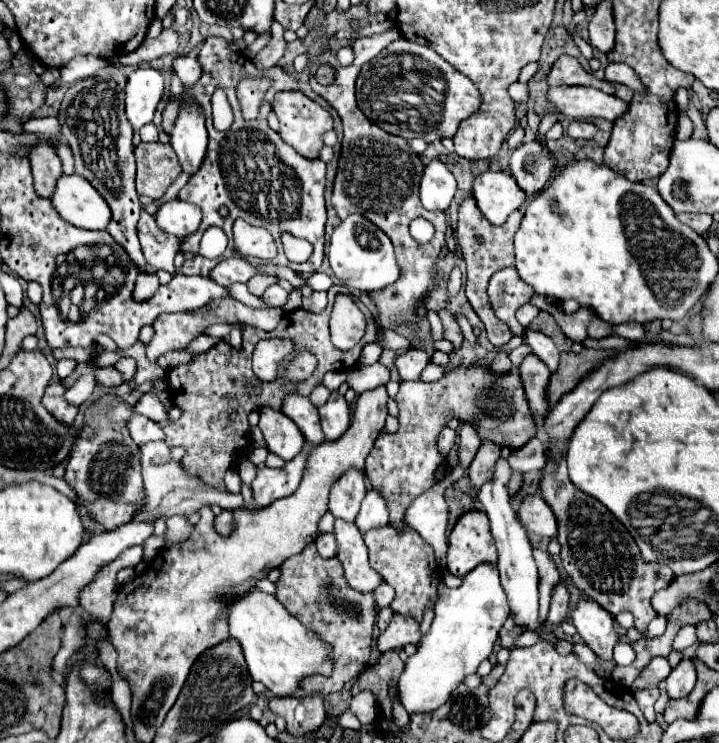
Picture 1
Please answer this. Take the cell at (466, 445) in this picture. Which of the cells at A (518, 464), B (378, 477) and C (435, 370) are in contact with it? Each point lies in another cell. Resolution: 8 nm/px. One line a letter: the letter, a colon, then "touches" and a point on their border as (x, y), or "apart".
A: apart
B: touches (477, 428)
C: apart

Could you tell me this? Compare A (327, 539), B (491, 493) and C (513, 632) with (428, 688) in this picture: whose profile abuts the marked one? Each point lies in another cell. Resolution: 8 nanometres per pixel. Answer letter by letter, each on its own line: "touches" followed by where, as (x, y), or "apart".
A: apart
B: touches (503, 588)
C: touches (501, 627)

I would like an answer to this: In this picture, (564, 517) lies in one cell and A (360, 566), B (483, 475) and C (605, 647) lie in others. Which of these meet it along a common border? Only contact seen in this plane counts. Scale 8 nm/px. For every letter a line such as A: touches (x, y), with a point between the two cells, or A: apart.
A: apart
B: apart
C: touches (601, 606)

